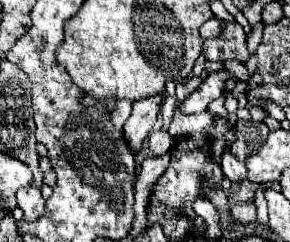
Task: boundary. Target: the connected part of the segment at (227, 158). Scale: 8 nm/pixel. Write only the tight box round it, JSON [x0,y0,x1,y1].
[222,149,246,183]

